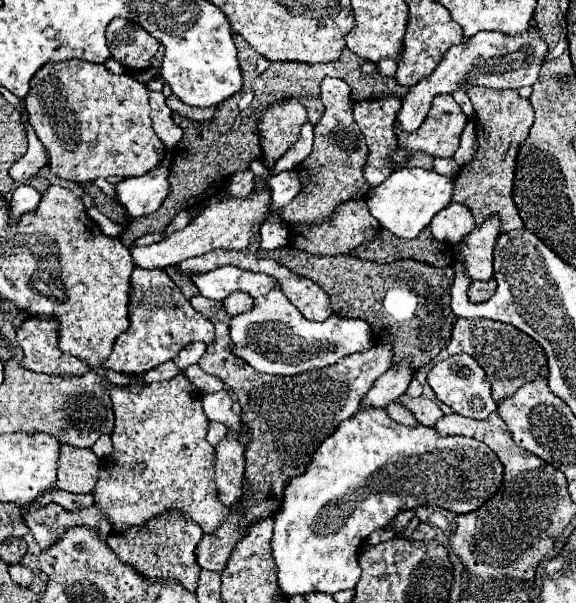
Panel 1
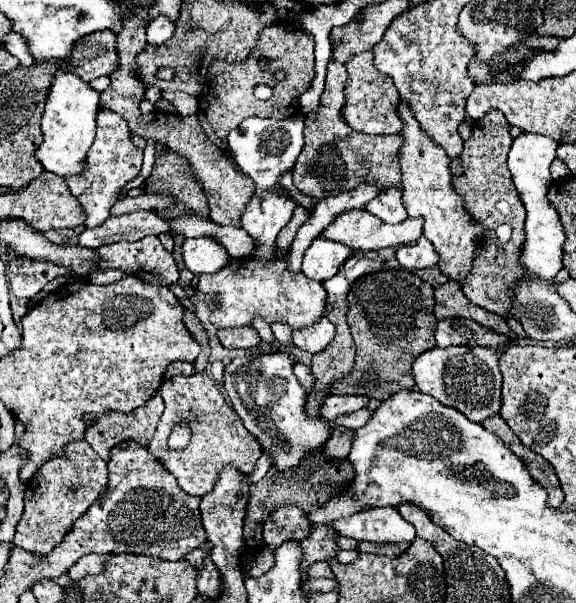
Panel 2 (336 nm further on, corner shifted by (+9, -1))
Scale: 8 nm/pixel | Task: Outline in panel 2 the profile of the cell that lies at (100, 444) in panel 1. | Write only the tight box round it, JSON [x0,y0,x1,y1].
[84,393,164,461]

